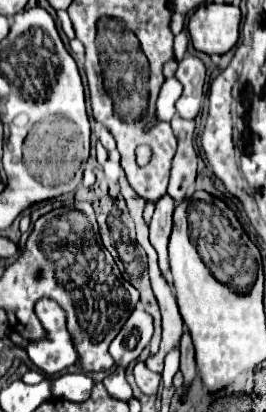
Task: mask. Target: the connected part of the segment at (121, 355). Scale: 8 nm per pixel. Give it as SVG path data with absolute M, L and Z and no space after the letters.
M134 309L124 327L120 329L120 333L110 343L110 355L114 357L116 367L126 369L126 365L134 361L150 343L152 333L152 315L142 309Z

